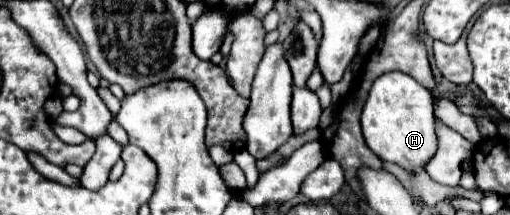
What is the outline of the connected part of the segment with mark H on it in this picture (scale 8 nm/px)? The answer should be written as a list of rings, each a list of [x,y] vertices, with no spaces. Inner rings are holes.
[[[395,71],[395,73],[385,73],[375,79],[375,83],[369,91],[369,97],[365,101],[365,107],[363,107],[361,127],[363,127],[363,137],[369,145],[369,149],[379,159],[383,159],[387,163],[395,163],[409,173],[423,169],[431,161],[431,157],[435,157],[435,153],[437,153],[437,119],[433,113],[433,93],[405,73]]]

